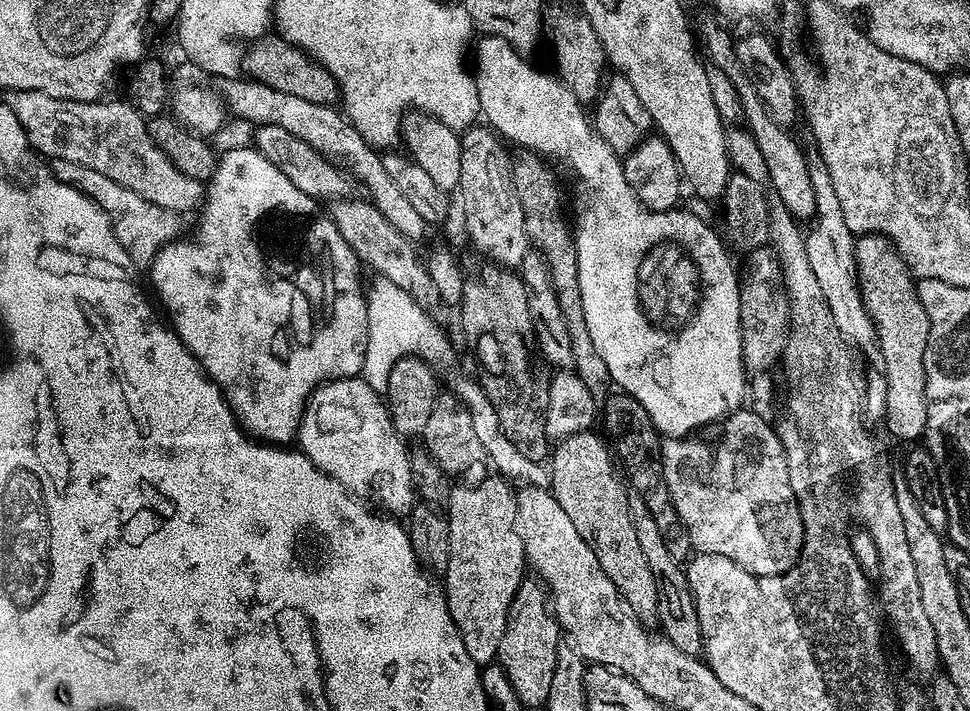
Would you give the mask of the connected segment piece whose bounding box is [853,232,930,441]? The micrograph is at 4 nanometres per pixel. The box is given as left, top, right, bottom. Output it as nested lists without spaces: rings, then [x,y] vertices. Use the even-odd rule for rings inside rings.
[[[865,232],[855,237],[853,256],[856,259],[856,280],[865,310],[876,327],[878,356],[892,363],[892,374],[885,375],[885,384],[894,389],[894,403],[885,407],[883,419],[900,440],[919,441],[926,430],[926,342],[930,338],[930,318],[926,306],[918,298],[916,280],[906,262],[889,240]],[[900,340],[904,352],[899,352]]]

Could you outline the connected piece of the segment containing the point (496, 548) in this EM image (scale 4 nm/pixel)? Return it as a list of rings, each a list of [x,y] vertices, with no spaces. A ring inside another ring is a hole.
[[[491,475],[485,480],[457,483],[460,485],[451,489],[446,509],[450,562],[442,573],[442,591],[448,600],[450,618],[466,646],[466,654],[470,654],[478,666],[496,660],[498,642],[502,642],[502,634],[506,634],[512,599],[526,576],[524,537],[518,523],[516,492],[505,477]]]

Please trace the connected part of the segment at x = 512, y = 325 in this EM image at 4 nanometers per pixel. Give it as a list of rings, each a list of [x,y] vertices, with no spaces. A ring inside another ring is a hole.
[[[488,266],[480,280],[465,279],[464,297],[458,312],[460,328],[469,346],[476,351],[476,360],[484,371],[478,377],[478,383],[486,398],[490,398],[494,414],[498,414],[500,429],[510,442],[514,442],[514,450],[530,458],[532,464],[547,461],[550,456],[550,441],[546,434],[549,377],[536,365],[537,357],[530,343],[534,329],[528,295],[519,275],[506,268]]]

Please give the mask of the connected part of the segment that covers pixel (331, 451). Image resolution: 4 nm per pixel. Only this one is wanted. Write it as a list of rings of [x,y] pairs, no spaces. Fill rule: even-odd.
[[[360,376],[330,380],[315,388],[300,419],[298,448],[307,456],[308,461],[353,493],[376,492],[377,502],[388,514],[411,513],[418,500],[412,481],[410,448],[407,446],[406,440],[395,430],[387,403],[382,399],[381,393],[374,391]]]

